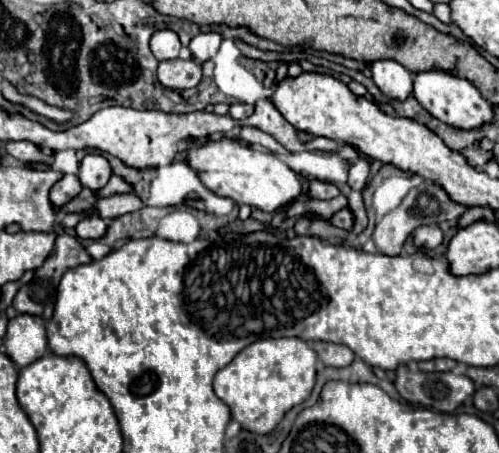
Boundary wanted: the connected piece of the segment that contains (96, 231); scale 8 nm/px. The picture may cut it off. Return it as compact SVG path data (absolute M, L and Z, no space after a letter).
M91 215L91 217L81 219L77 223L75 231L77 231L79 239L101 239L107 231L107 223L99 215Z

